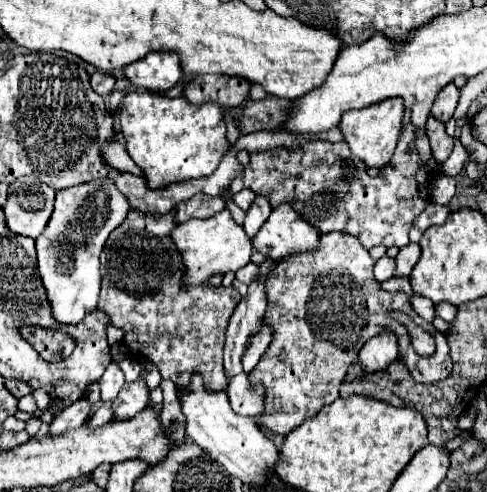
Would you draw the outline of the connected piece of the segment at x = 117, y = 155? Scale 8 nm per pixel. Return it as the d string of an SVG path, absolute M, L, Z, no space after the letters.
M116 141L112 145L106 145L104 155L106 155L106 161L112 167L116 167L120 171L128 169L128 173L134 173L134 175L144 175L144 173L140 173L140 167L136 167L136 163L130 159L130 155L126 153L126 147L120 141Z

